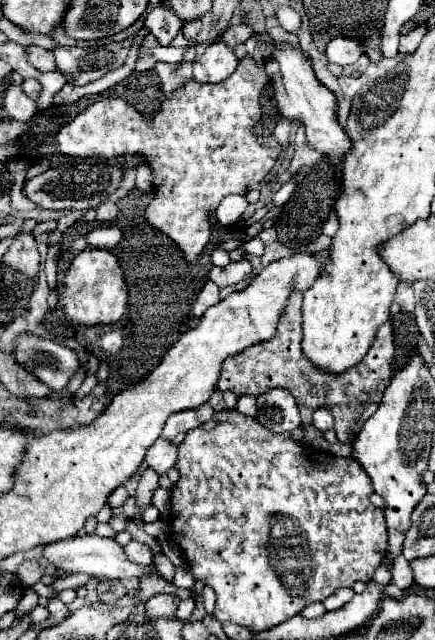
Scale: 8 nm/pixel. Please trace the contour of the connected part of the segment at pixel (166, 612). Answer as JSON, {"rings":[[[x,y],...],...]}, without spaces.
{"rings":[[[157,594],[157,596],[151,596],[151,598],[145,602],[147,616],[151,616],[151,618],[175,616],[175,610],[177,610],[179,600],[181,600],[181,598],[179,598],[179,596],[173,596],[173,594]]]}

